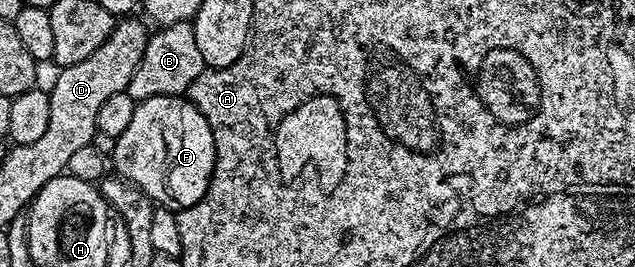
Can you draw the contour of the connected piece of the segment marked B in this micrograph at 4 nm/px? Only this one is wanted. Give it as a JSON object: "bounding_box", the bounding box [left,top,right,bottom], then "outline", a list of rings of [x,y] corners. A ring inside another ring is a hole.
{"bounding_box":[126,21,207,101],"outline":[[[181,21],[175,24],[162,26],[156,30],[144,49],[143,59],[135,74],[131,77],[126,92],[134,101],[145,101],[147,98],[155,98],[159,94],[171,94],[182,96],[207,67],[203,59],[202,51],[195,40],[195,31],[192,22]]]}

